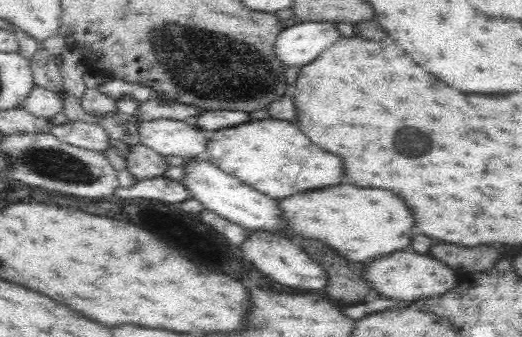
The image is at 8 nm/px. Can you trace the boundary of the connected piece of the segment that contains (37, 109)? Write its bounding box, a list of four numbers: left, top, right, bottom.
[20,84,62,118]

